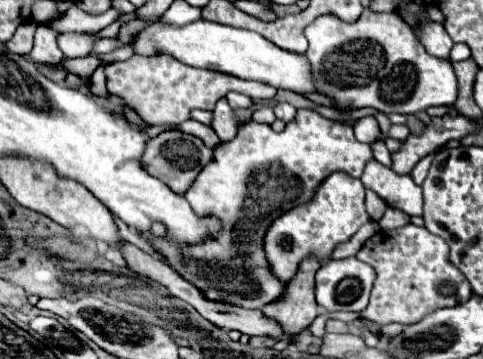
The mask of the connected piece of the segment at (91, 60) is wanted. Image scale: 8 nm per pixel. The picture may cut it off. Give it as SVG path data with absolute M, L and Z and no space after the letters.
M92 54L84 56L84 58L74 58L74 60L64 60L62 62L62 66L66 70L70 70L72 74L76 74L76 76L92 76L98 66L106 66L106 64L108 62L104 62L104 60L100 60L100 58L92 56Z

